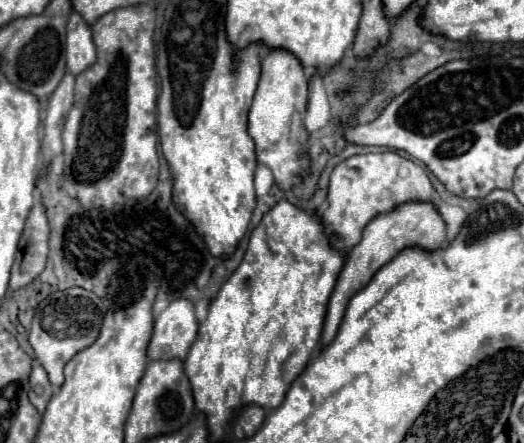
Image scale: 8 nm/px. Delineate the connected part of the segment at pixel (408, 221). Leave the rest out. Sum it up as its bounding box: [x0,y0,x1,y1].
[321,202,445,346]

